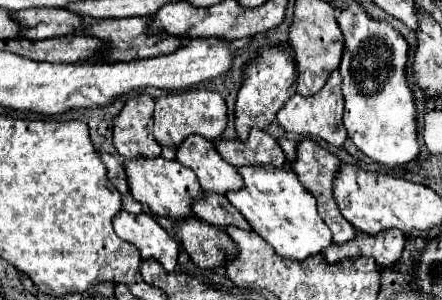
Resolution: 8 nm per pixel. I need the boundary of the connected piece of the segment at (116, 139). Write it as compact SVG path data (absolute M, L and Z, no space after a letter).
M135 94L113 120L113 146L123 158L155 158L161 146L153 138L153 98Z

